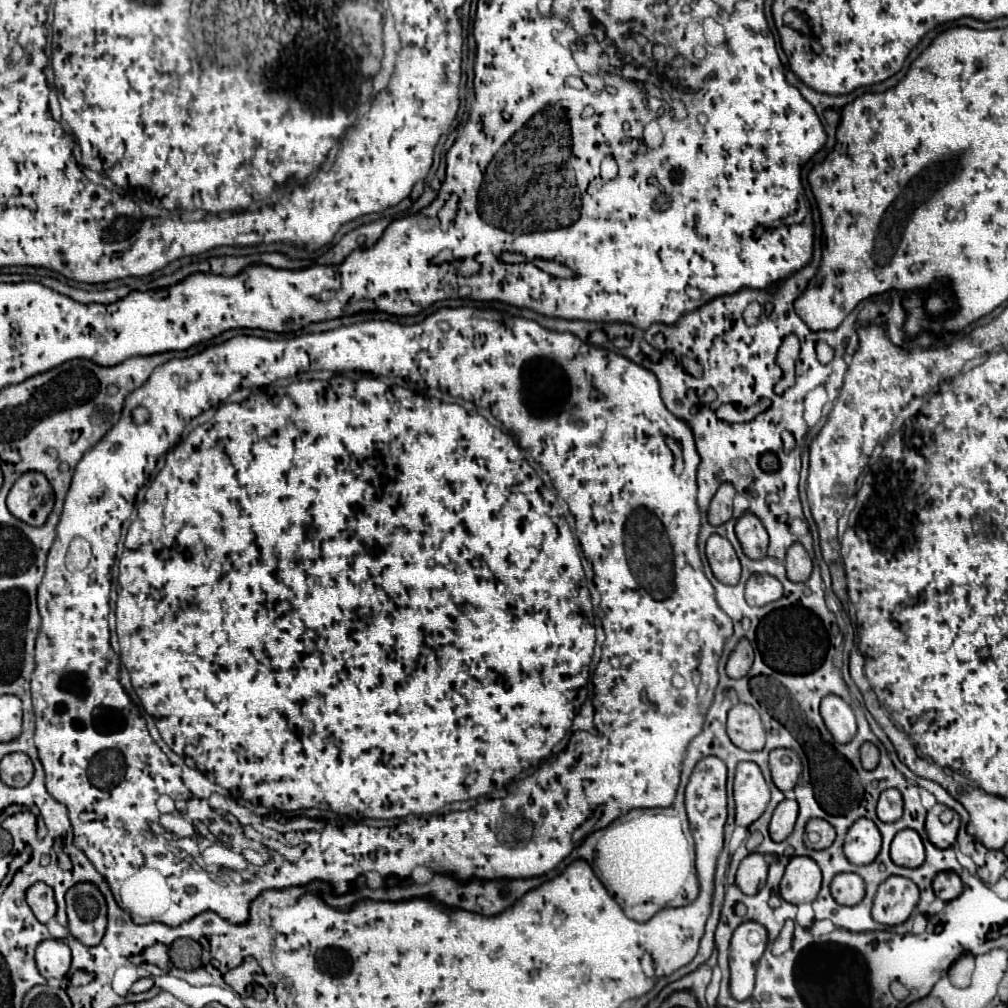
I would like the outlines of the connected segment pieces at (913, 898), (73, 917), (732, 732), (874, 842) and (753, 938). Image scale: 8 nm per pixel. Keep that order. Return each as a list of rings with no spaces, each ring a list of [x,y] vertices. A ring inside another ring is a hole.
[[[890,876],[876,892],[872,918],[886,926],[896,926],[908,920],[918,904],[918,886],[910,878]]]
[[[78,882],[66,892],[70,934],[84,946],[96,946],[106,928],[106,900],[92,882]]]
[[[738,702],[728,712],[728,736],[742,750],[764,748],[764,726],[760,714],[750,706]]]
[[[868,818],[856,820],[846,832],[844,854],[852,864],[870,864],[880,852],[882,836],[876,824]]]
[[[742,922],[730,942],[730,994],[742,1002],[754,990],[754,974],[764,954],[768,932],[758,922]]]

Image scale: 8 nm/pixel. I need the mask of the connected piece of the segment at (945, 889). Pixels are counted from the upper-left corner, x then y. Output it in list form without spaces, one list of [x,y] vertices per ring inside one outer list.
[[[940,872],[934,882],[932,882],[934,894],[942,900],[942,902],[950,902],[954,900],[960,892],[962,892],[962,880],[958,878],[958,874],[954,872]]]

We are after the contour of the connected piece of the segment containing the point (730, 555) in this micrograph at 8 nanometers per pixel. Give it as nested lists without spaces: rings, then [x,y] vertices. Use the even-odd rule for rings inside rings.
[[[712,534],[706,542],[706,558],[710,562],[714,576],[722,584],[736,584],[740,580],[738,556],[726,538]]]

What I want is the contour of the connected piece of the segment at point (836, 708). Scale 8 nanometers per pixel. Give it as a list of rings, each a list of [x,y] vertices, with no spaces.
[[[834,694],[824,696],[822,704],[820,704],[820,714],[836,742],[846,744],[854,738],[854,734],[856,734],[854,712],[840,696],[834,696]]]

